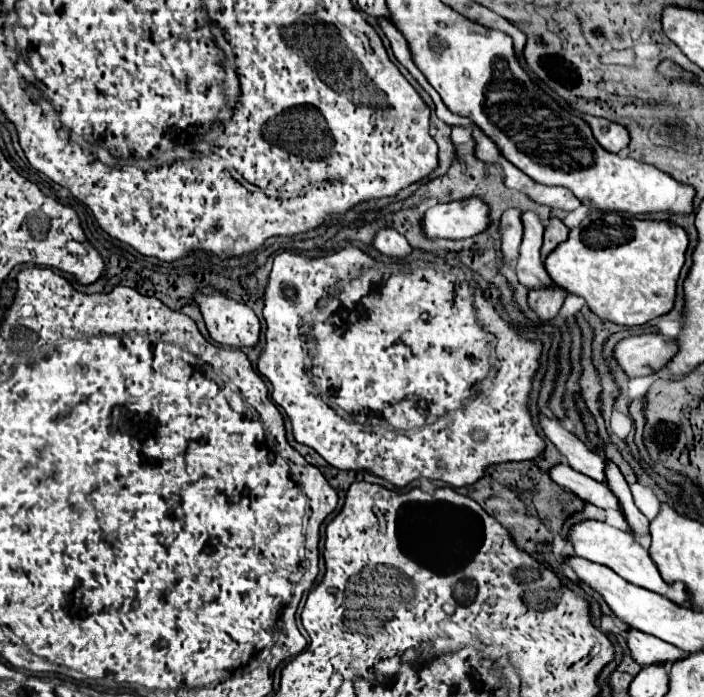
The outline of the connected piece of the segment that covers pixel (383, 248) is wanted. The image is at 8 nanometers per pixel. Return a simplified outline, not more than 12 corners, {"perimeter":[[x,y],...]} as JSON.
{"perimeter":[[394,229],[376,233],[374,247],[394,259],[412,253],[406,237]]}

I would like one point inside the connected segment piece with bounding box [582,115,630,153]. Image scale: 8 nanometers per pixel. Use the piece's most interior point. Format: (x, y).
(613, 137)

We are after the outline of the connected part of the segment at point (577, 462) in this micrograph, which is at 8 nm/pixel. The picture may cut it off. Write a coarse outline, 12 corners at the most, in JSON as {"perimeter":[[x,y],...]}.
{"perimeter":[[538,413],[544,435],[570,467],[604,481],[604,459],[562,425]]}

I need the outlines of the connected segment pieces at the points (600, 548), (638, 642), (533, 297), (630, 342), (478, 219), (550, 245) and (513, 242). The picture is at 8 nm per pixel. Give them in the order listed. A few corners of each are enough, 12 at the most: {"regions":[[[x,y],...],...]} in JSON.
{"regions":[[[584,519],[570,527],[578,557],[626,581],[688,605],[632,533]],[[626,631],[626,645],[640,665],[672,663],[686,653],[662,639]],[[532,289],[528,305],[540,321],[558,315],[568,291]],[[664,335],[626,337],[614,361],[628,377],[660,371],[676,353]],[[476,197],[428,209],[422,235],[466,239],[488,225]],[[552,217],[544,229],[542,257],[568,239],[564,221]],[[518,209],[500,219],[500,253],[506,263],[518,259],[522,221]]]}

